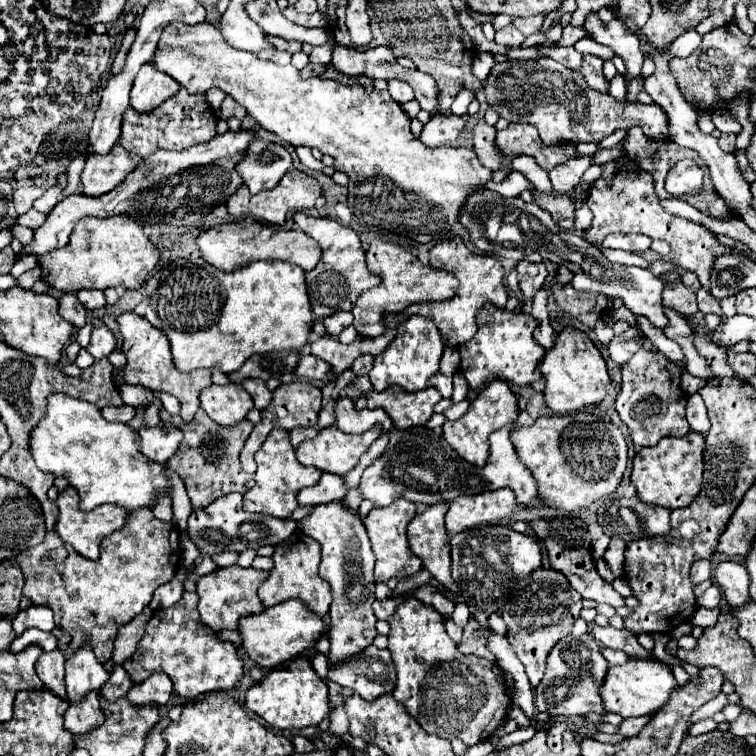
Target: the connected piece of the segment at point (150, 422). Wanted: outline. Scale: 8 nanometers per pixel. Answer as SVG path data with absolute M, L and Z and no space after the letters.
M155 397L153 405L145 405L145 409L143 409L143 425L145 427L157 427L161 423L161 417L159 417L161 411L163 411L163 405L161 405L159 397Z

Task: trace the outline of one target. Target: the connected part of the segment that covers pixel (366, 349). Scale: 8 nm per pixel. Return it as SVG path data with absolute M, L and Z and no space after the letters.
M397 325L387 327L387 331L381 337L377 337L377 339L357 339L351 345L339 343L337 337L333 337L333 335L323 335L311 347L313 347L313 355L315 357L321 357L323 361L327 361L333 367L333 373L327 379L335 379L341 371L351 367L351 363L359 355L375 353L375 351L381 353L393 341L395 333L397 333Z

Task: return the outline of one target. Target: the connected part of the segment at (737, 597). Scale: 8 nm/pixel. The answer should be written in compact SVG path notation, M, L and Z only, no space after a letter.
M721 561L713 569L713 581L723 589L731 607L739 607L749 599L749 575L741 563Z

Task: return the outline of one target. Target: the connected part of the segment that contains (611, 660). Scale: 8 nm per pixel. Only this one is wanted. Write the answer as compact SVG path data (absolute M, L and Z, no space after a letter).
M603 647L603 657L607 659L607 663L609 665L623 665L627 659L629 659L629 655L627 653L623 653L623 651L617 651L617 649L605 649Z

